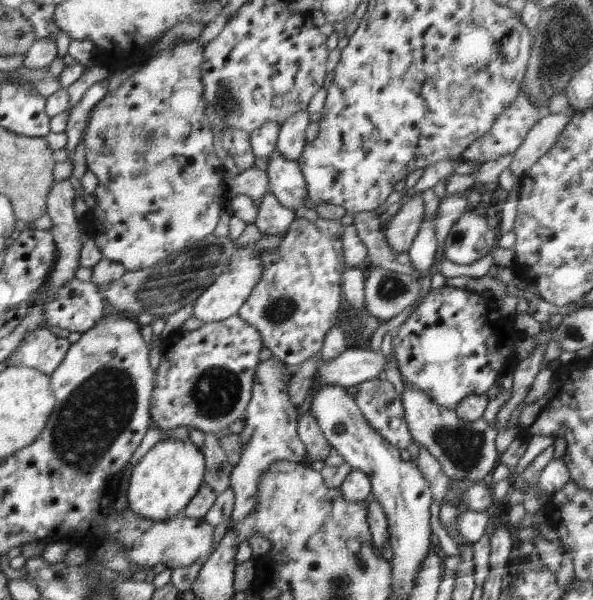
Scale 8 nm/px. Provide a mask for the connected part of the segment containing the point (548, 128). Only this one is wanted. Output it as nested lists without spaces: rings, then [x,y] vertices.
[[[574,107],[568,109],[568,113],[546,113],[541,117],[520,147],[513,153],[509,168],[514,177],[519,178],[522,173],[528,171],[534,163],[542,157],[550,148],[554,147],[560,132],[570,120],[570,116],[576,112]]]

